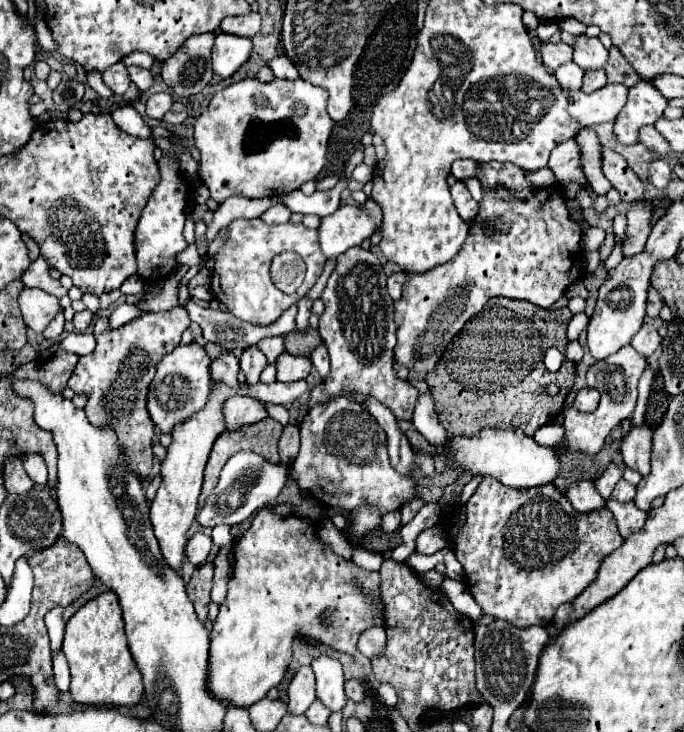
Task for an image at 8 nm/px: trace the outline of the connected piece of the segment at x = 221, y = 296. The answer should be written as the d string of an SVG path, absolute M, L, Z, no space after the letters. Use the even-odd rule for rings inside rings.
M236 219L228 225L228 229L230 237L214 257L210 291L220 303L228 307L228 311L234 317L254 325L272 325L292 303L302 299L320 277L326 257L318 251L318 235L314 229L306 229L302 223L300 225L284 223L270 227L260 219ZM284 251L298 253L308 267L306 279L294 295L282 293L270 279L270 263L278 253Z

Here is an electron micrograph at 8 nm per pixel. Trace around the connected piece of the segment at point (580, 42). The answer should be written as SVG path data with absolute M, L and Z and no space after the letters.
M580 35L574 43L574 63L584 71L604 69L608 61L608 49L600 43L600 39L588 39Z

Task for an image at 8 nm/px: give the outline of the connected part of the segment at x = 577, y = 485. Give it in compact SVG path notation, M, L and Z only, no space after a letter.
M580 479L574 481L568 491L566 497L570 499L572 507L580 513L590 513L590 511L600 511L606 507L606 499L596 491L594 483L588 479Z

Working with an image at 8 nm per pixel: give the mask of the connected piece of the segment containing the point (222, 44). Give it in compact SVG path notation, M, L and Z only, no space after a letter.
M216 35L212 47L212 67L222 79L232 77L252 55L252 41L236 35Z

